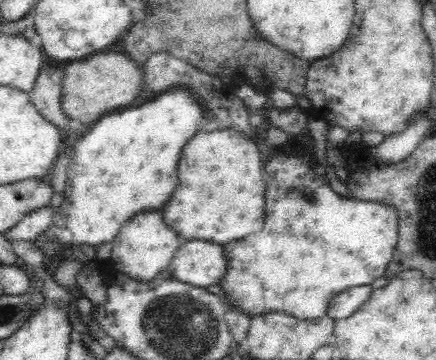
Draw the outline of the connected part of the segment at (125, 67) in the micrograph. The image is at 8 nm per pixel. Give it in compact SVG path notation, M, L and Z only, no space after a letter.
M102 53L88 60L78 61L68 65L66 77L63 79L62 104L63 112L72 119L80 119L84 123L96 123L100 117L114 113L132 105L140 91L142 91L142 69L134 61L126 59L124 55Z

